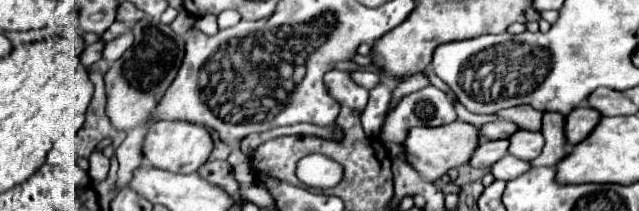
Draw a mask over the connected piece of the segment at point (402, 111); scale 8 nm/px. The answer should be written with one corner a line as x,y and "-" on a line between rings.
428,85
398,103
398,107
386,117
380,139
384,143
404,143
412,127
440,127
452,121
456,121
454,103
444,91

